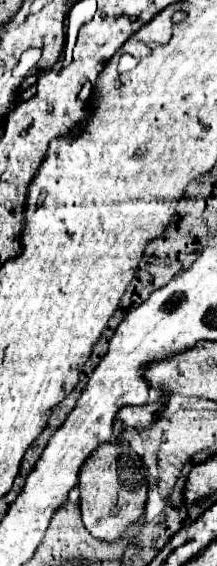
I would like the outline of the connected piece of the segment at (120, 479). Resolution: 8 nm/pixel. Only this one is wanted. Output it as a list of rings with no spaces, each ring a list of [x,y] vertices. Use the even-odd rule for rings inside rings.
[[[106,443],[86,459],[78,477],[80,489],[80,511],[86,529],[102,541],[116,541],[130,523],[138,521],[144,513],[144,503],[148,497],[146,467],[140,457],[130,449],[128,443]]]

